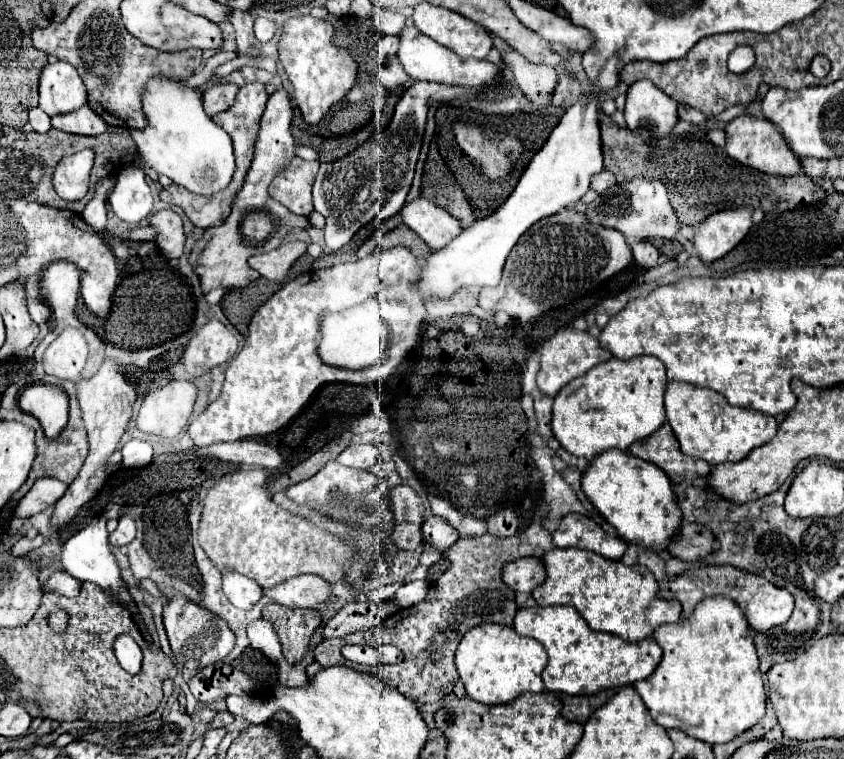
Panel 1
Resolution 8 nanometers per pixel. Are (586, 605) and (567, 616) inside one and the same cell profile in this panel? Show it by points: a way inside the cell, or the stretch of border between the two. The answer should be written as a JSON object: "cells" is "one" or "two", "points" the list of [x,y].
{"cells":"two","points":[[538,605],[543,607],[555,605],[573,606],[592,630],[619,636],[628,642],[644,640],[644,638],[653,636]]}

